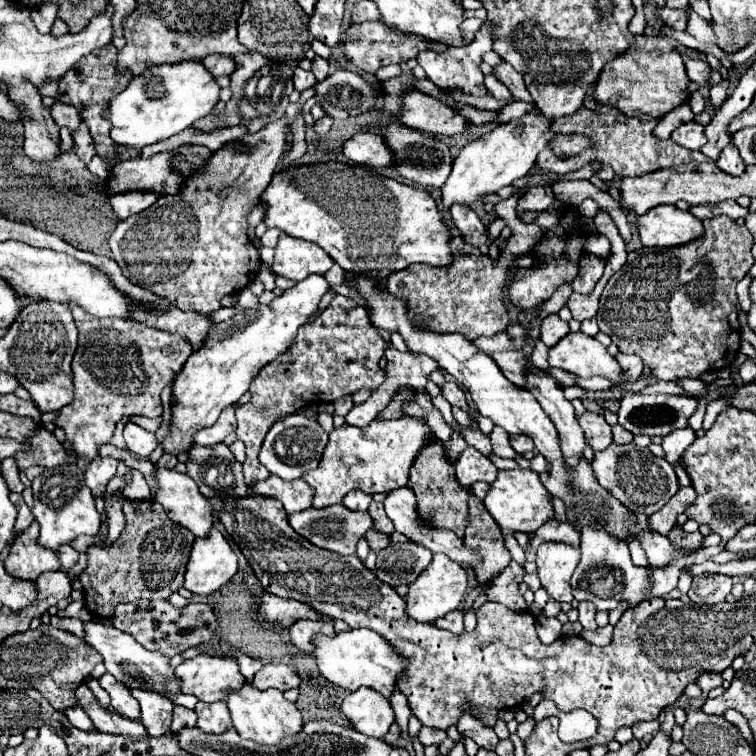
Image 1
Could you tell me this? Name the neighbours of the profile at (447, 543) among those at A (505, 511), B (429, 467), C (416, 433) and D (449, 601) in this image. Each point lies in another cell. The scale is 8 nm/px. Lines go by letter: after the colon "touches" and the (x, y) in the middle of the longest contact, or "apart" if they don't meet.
A: apart
B: touches (427, 522)
C: touches (397, 488)
D: touches (448, 557)

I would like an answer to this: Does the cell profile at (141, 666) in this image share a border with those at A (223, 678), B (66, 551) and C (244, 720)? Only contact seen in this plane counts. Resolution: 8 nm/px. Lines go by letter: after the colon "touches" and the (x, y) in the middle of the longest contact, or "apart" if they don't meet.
A: touches (178, 680)
B: apart
C: apart

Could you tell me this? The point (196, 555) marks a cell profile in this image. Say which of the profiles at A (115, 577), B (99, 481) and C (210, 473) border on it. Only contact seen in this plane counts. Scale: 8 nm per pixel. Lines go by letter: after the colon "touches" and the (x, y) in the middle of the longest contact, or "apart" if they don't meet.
A: touches (187, 560)
B: apart
C: apart

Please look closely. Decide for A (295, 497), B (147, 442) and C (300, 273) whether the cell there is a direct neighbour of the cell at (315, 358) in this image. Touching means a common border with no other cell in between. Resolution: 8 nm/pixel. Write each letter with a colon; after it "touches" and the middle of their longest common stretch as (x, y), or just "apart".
A: touches (260, 480)
B: apart
C: apart

